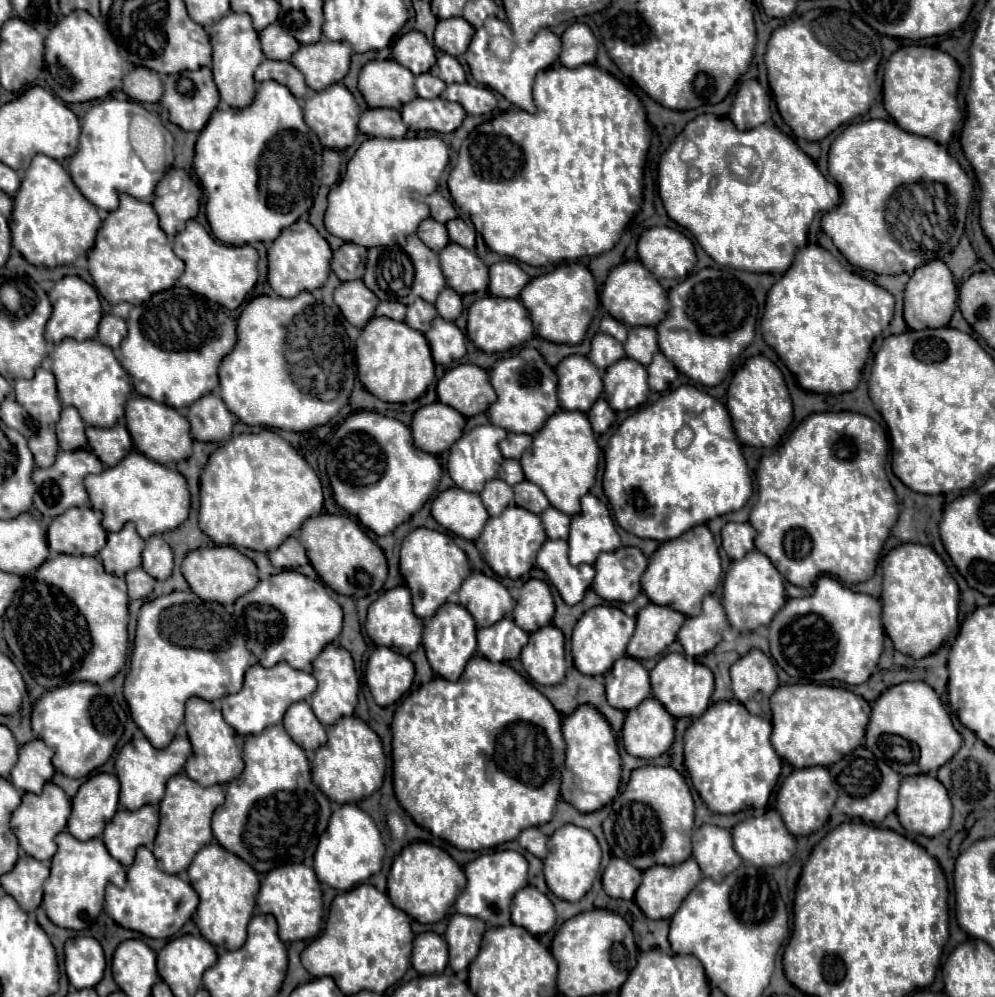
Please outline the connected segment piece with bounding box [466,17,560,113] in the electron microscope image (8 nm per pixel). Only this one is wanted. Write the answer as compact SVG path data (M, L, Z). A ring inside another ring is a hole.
M488 17L486 23L484 23L484 27L480 27L476 31L476 35L474 35L474 39L472 39L472 43L470 43L468 51L466 51L466 63L470 67L472 77L478 83L502 93L512 105L516 105L516 107L520 107L520 109L524 109L528 113L534 113L536 111L534 101L532 101L534 77L536 77L536 73L540 69L550 67L558 59L558 55L560 55L560 37L556 37L550 29L540 29L538 35L530 43L514 43L514 51L512 51L510 59L504 61L504 59L500 59L500 57L496 57L492 53L490 39L494 35L504 35L504 37L512 39L512 31L504 21L498 21L496 17ZM486 23L492 23L492 25L486 25Z

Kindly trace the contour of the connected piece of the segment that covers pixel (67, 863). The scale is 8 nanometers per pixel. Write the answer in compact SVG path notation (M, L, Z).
M68 831L56 835L54 843L58 845L56 855L52 857L50 877L44 883L44 909L50 921L58 927L84 931L92 923L96 923L102 903L104 903L104 889L112 881L116 873L120 873L120 881L124 881L124 867L108 855L102 839L88 839L78 841Z

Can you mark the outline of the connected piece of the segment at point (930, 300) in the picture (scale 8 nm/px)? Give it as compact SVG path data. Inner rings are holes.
M940 259L930 261L922 267L918 267L910 281L906 283L906 291L904 291L904 319L908 323L910 329L920 331L924 327L946 327L954 309L956 309L956 283L952 277L952 271L948 269L948 265Z

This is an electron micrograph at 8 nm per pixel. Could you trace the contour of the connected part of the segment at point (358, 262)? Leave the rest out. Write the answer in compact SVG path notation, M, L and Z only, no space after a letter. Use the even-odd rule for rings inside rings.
M344 243L332 259L332 271L340 281L354 281L362 279L366 263L366 249L356 243Z

